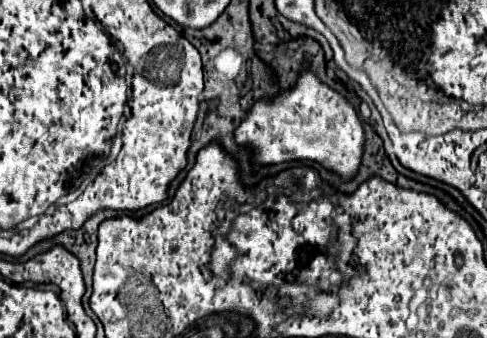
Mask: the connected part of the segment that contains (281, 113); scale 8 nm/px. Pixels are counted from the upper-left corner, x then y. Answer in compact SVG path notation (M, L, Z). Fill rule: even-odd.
M302 71L296 87L272 101L260 101L236 129L236 143L254 147L258 165L290 159L310 159L350 179L360 165L364 131L354 107L334 89L324 85L310 71Z

